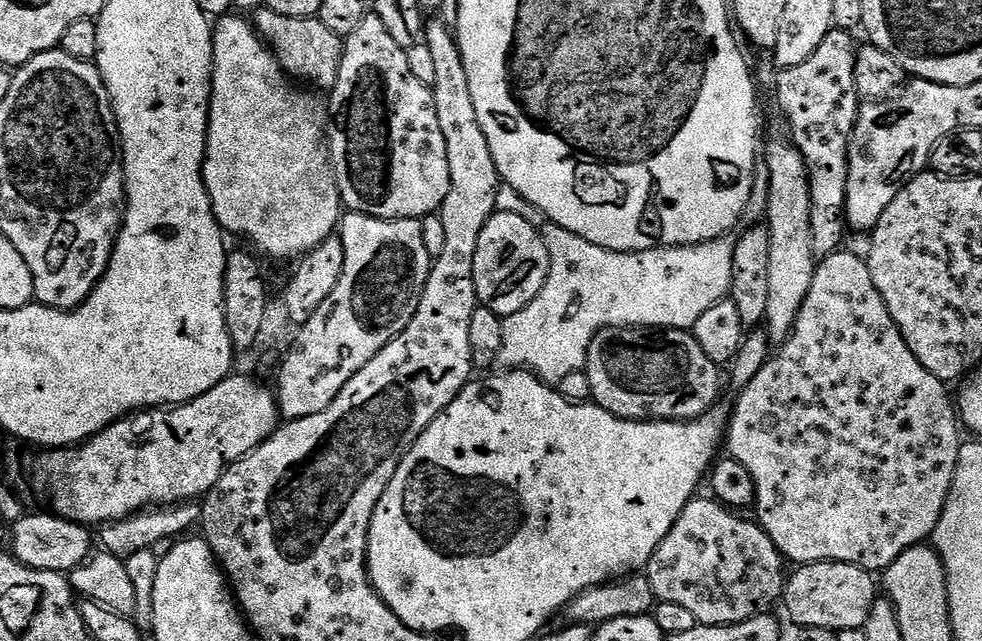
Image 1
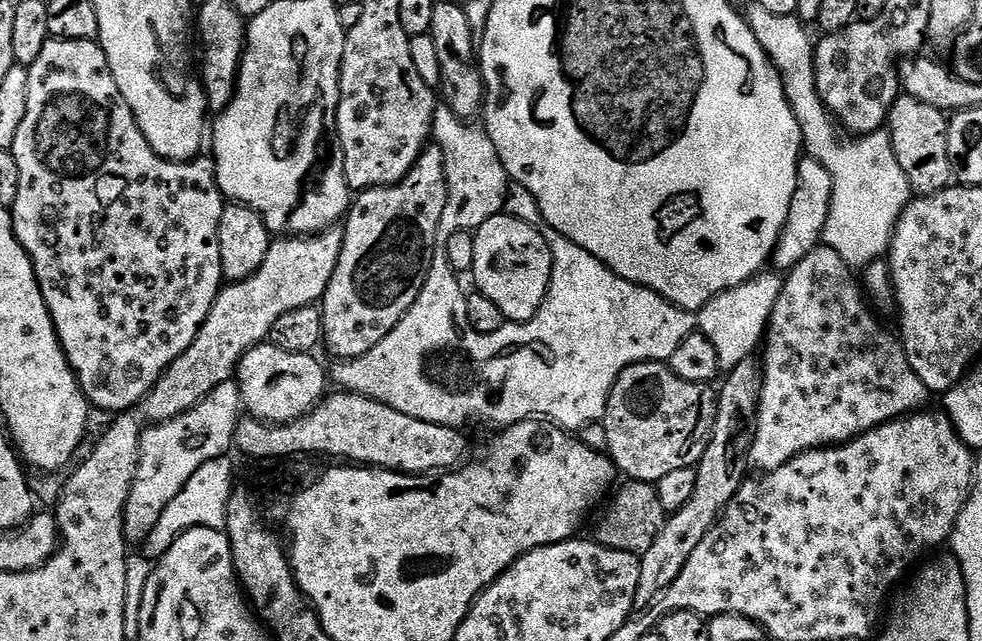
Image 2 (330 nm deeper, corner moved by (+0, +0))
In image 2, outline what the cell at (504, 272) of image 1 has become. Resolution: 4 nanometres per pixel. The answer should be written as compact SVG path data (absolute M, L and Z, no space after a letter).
M507 214L482 222L482 226L474 233L474 266L470 276L471 279L476 279L475 291L490 298L490 302L494 302L498 310L502 310L505 321L524 324L527 320L532 320L546 298L548 283L552 277L552 255L543 231Z

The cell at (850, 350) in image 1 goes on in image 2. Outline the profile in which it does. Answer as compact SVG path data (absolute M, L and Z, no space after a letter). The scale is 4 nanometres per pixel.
M823 246L814 249L810 254L806 254L806 258L802 258L802 262L798 262L791 272L783 277L783 281L782 294L774 306L772 317L768 323L768 331L762 341L762 353L764 352L764 356L762 355L762 371L764 373L764 381L760 391L756 433L754 434L754 442L752 443L750 453L751 467L753 469L755 467L761 468L761 473L764 474L778 470L778 466L786 466L786 462L790 462L790 458L794 458L803 452L809 452L812 448L827 448L837 444L844 444L847 440L855 438L855 436L866 434L871 428L877 428L882 424L888 423L890 420L897 420L899 416L919 412L927 405L924 403L930 399L928 388L922 382L922 378L918 378L918 374L914 374L914 366L910 366L910 362L906 358L904 345L900 343L893 333L891 336L875 320L877 317L874 315L873 309L866 299L866 293L861 281L858 279L857 273L849 268L846 262L842 262L842 258L838 258L838 254L834 254L834 250Z

